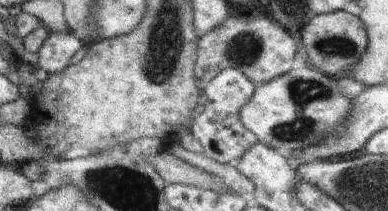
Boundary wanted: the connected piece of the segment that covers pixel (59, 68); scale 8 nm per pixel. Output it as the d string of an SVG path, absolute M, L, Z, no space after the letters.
M51 33L38 51L38 68L48 75L58 75L70 65L73 55L83 46L73 34Z

